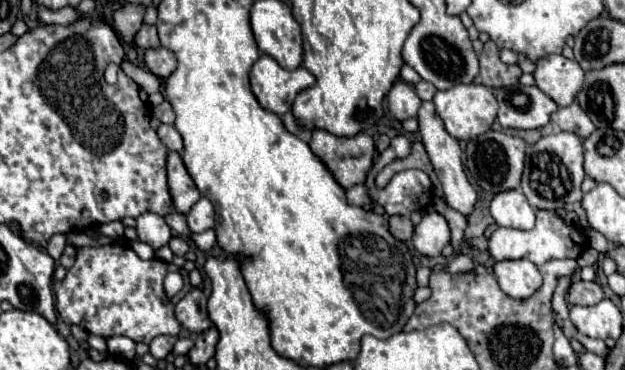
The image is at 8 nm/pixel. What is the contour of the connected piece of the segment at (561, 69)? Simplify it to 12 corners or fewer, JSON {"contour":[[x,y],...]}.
{"contour":[[562,55],[536,61],[536,85],[560,107],[576,101],[584,71]]}

